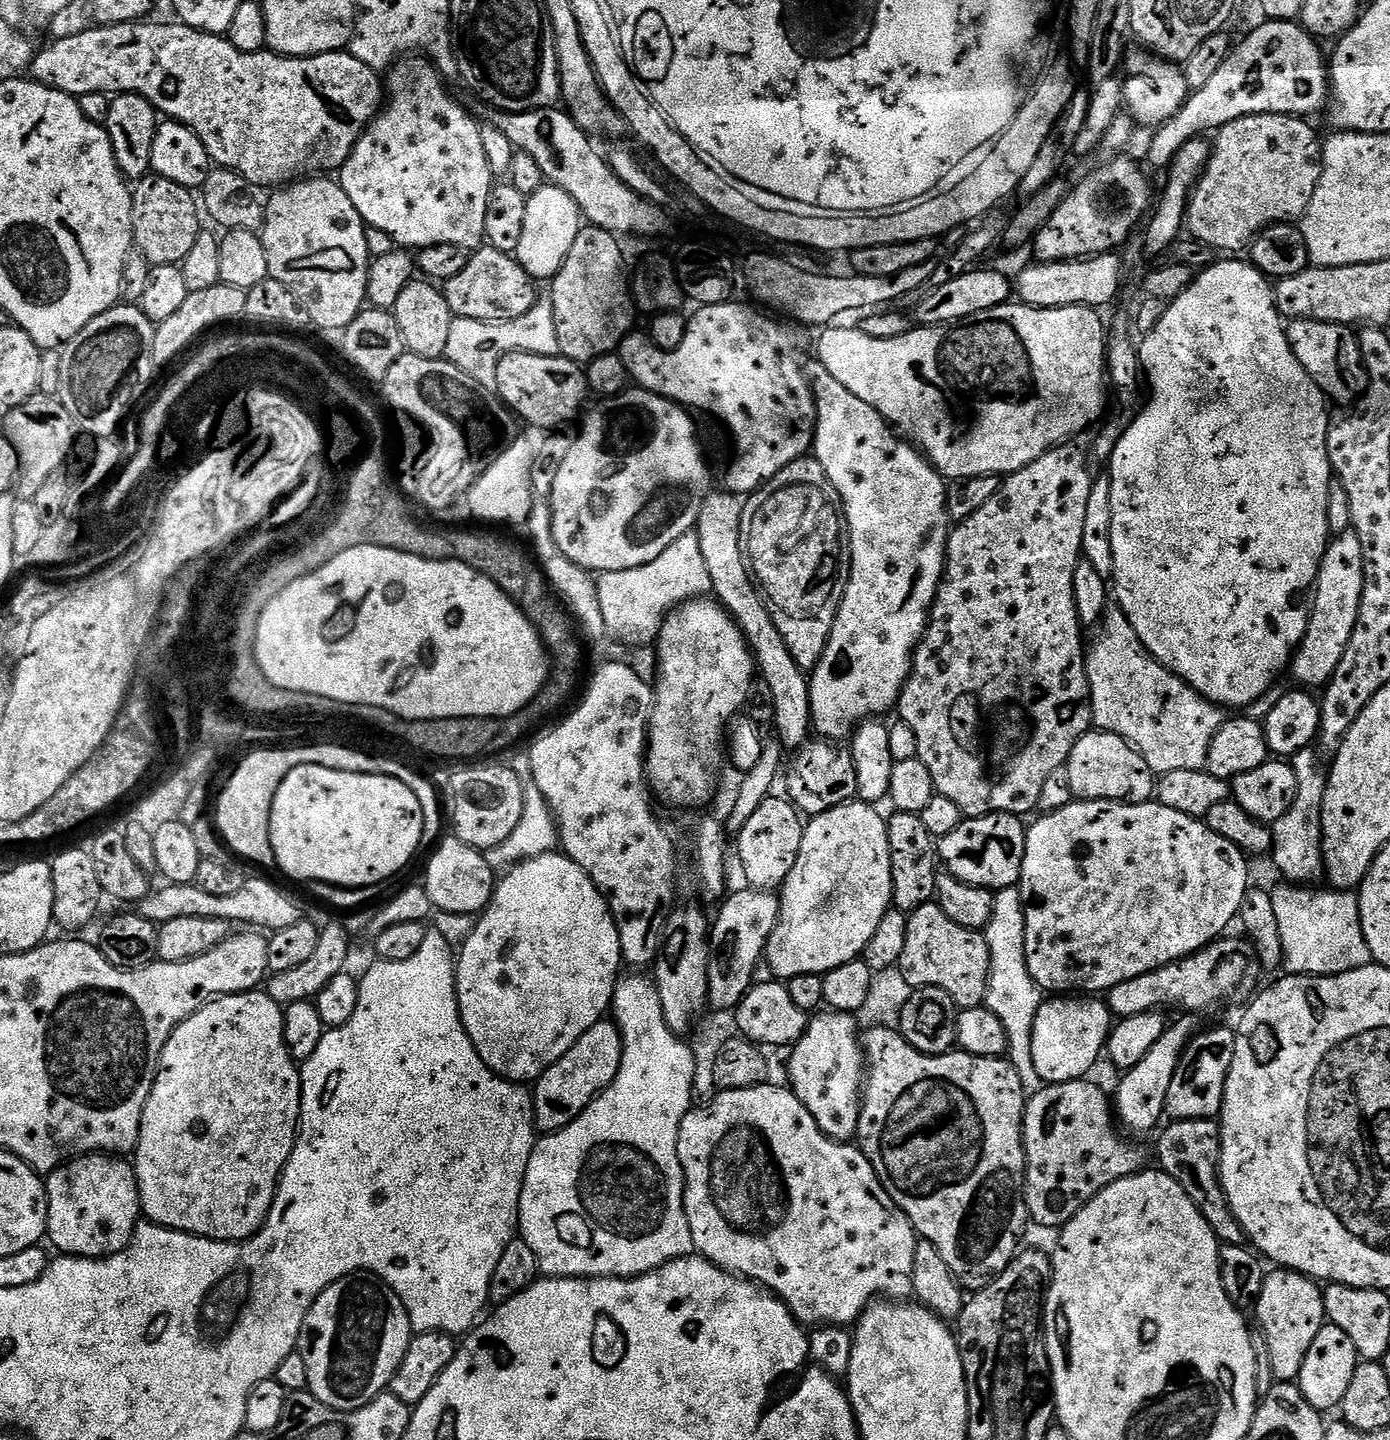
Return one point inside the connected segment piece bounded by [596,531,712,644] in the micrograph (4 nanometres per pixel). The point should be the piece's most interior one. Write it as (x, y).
(635, 603)

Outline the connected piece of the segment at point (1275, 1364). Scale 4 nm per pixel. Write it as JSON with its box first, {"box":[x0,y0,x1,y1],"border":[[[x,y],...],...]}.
{"box":[1254,1270,1324,1382],"border":[[[1272,1270],[1265,1275],[1262,1294],[1254,1306],[1259,1331],[1266,1338],[1270,1350],[1272,1378],[1276,1382],[1296,1382],[1300,1379],[1302,1362],[1314,1346],[1314,1338],[1324,1329],[1324,1293],[1321,1285],[1301,1272]]]}

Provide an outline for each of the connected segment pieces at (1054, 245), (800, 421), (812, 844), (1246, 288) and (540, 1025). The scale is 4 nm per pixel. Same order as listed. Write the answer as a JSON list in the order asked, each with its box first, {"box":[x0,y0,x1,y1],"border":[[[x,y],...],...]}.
[{"box":[1032,154,1154,263],"border":[[[1120,154],[1108,158],[1105,164],[1098,165],[1085,180],[1071,185],[1046,227],[1032,241],[1037,261],[1052,263],[1085,260],[1087,256],[1101,256],[1103,252],[1123,249],[1133,239],[1132,231],[1136,227],[1139,229],[1149,215],[1154,188],[1152,192],[1143,170],[1126,157],[1127,155]]]},{"box":[618,303,816,494],"border":[[[732,303],[697,307],[696,313],[687,317],[686,338],[682,338],[682,343],[674,350],[662,350],[647,335],[629,334],[620,344],[618,354],[622,358],[622,366],[626,366],[629,381],[635,387],[665,396],[675,404],[682,404],[697,413],[709,412],[732,431],[732,461],[724,476],[728,483],[725,485],[727,491],[733,494],[751,494],[758,491],[767,480],[774,478],[774,474],[790,466],[790,462],[803,460],[813,451],[816,403],[804,376],[800,352],[796,349],[796,336],[787,328],[789,325],[757,310],[751,303]]]},{"box":[764,722,895,982],"border":[[[865,722],[853,733],[850,742],[850,751],[854,758],[855,776],[858,778],[858,786],[856,787],[857,797],[860,800],[848,801],[846,804],[840,804],[838,807],[832,808],[830,811],[824,811],[822,815],[811,817],[804,825],[804,833],[802,834],[802,850],[798,850],[798,858],[794,862],[794,870],[790,870],[790,874],[786,874],[782,887],[779,889],[780,897],[780,917],[774,926],[774,930],[768,939],[768,945],[764,947],[764,960],[766,968],[768,968],[773,977],[781,982],[787,982],[790,978],[794,978],[798,974],[823,974],[834,970],[838,966],[842,966],[846,962],[863,957],[866,942],[870,942],[870,938],[874,938],[874,930],[878,930],[878,922],[882,922],[882,918],[893,907],[892,902],[892,875],[890,867],[890,842],[888,823],[884,814],[880,814],[874,807],[862,802],[884,802],[888,797],[890,788],[890,779],[893,773],[895,760],[890,752],[890,734],[888,732],[889,725],[884,722]]]},{"box":[1110,258,1334,710],"border":[[[1220,258],[1216,264],[1197,271],[1192,285],[1186,290],[1182,290],[1182,294],[1178,294],[1178,298],[1170,301],[1165,307],[1158,326],[1154,326],[1154,330],[1150,330],[1141,339],[1144,341],[1139,341],[1138,351],[1142,376],[1146,381],[1147,391],[1148,388],[1152,391],[1152,397],[1149,400],[1147,397],[1146,403],[1136,416],[1136,420],[1128,427],[1126,434],[1122,434],[1122,438],[1118,442],[1110,461],[1110,467],[1112,467],[1112,473],[1110,473],[1112,481],[1110,486],[1110,514],[1112,515],[1110,546],[1114,550],[1114,570],[1110,577],[1110,588],[1114,593],[1115,603],[1124,611],[1126,618],[1130,618],[1130,626],[1134,626],[1134,634],[1138,634],[1142,646],[1146,646],[1146,650],[1158,663],[1166,666],[1178,678],[1182,678],[1198,695],[1206,697],[1210,703],[1221,705],[1225,709],[1236,708],[1232,710],[1247,709],[1249,704],[1254,703],[1258,698],[1262,698],[1262,694],[1266,694],[1268,689],[1279,681],[1276,679],[1283,672],[1285,675],[1289,671],[1292,657],[1295,656],[1296,649],[1299,648],[1302,638],[1306,634],[1310,615],[1309,593],[1313,591],[1316,575],[1320,572],[1320,563],[1324,557],[1325,550],[1328,549],[1330,539],[1328,519],[1326,518],[1326,502],[1328,501],[1328,487],[1334,483],[1332,463],[1328,460],[1330,401],[1324,395],[1324,391],[1314,382],[1314,378],[1310,378],[1310,374],[1306,374],[1306,370],[1302,370],[1302,362],[1298,362],[1298,358],[1290,346],[1286,321],[1280,315],[1280,311],[1276,309],[1276,294],[1273,281],[1269,277],[1262,275],[1247,259],[1240,259],[1244,258]]]},{"box":[456,850,622,1082],"border":[[[553,850],[529,860],[521,860],[520,863],[511,865],[505,872],[508,873],[499,877],[488,907],[477,919],[476,929],[470,934],[470,938],[466,938],[464,944],[459,945],[456,962],[456,997],[464,1029],[474,1042],[482,1062],[486,1062],[490,1070],[508,1080],[535,1082],[546,1069],[554,1066],[554,1062],[558,1062],[558,1058],[562,1058],[562,1054],[566,1054],[566,1050],[570,1050],[570,1046],[574,1046],[574,1042],[578,1042],[578,1038],[582,1038],[582,1034],[586,1034],[586,1030],[590,1030],[590,1026],[605,1019],[606,1013],[611,1009],[616,981],[622,975],[620,939],[616,920],[612,917],[606,898],[596,889],[586,870],[582,870],[582,866],[578,866],[569,856]]]}]

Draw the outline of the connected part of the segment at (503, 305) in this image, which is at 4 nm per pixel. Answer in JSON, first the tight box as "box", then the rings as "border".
{"box":[442,246,538,324],"border":[[[481,246],[469,255],[462,274],[454,274],[454,278],[443,281],[442,291],[453,317],[499,324],[501,320],[522,318],[531,310],[538,302],[535,287],[537,285],[521,268],[515,255]]]}

